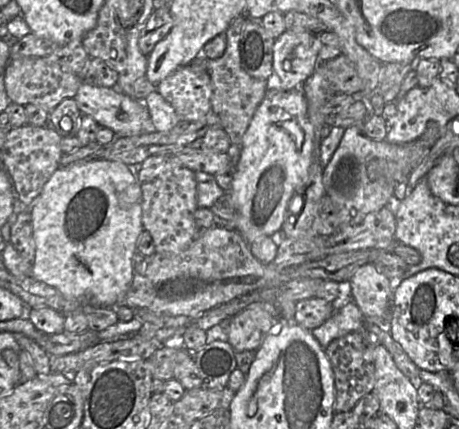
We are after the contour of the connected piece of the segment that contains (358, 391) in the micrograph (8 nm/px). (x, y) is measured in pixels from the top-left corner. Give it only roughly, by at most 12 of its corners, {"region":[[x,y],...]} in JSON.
{"region":[[358,332],[324,349],[334,413],[351,411],[376,383],[373,347]]}

